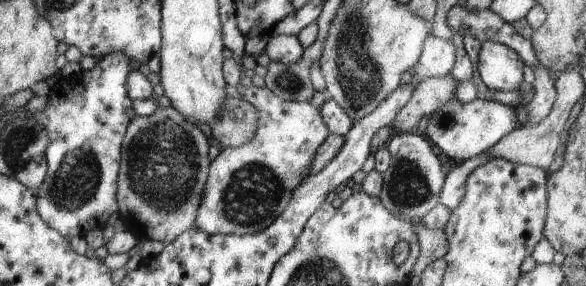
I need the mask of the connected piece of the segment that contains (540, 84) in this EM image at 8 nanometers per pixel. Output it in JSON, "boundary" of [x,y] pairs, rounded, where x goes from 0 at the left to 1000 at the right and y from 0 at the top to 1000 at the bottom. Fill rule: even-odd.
{"boundary":[[[911,231],[908,245],[911,252],[908,308],[913,329],[899,374],[901,441],[925,423],[942,388],[951,343],[947,283],[939,269],[937,248],[928,231]]]}

